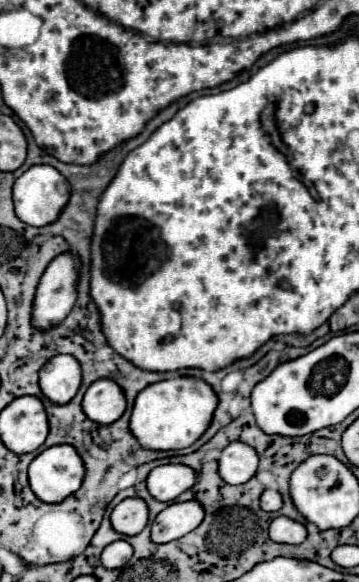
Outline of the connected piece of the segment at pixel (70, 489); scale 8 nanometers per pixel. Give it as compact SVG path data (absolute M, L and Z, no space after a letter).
M53 445L29 465L29 485L45 503L61 503L73 495L85 477L85 463L73 445Z

